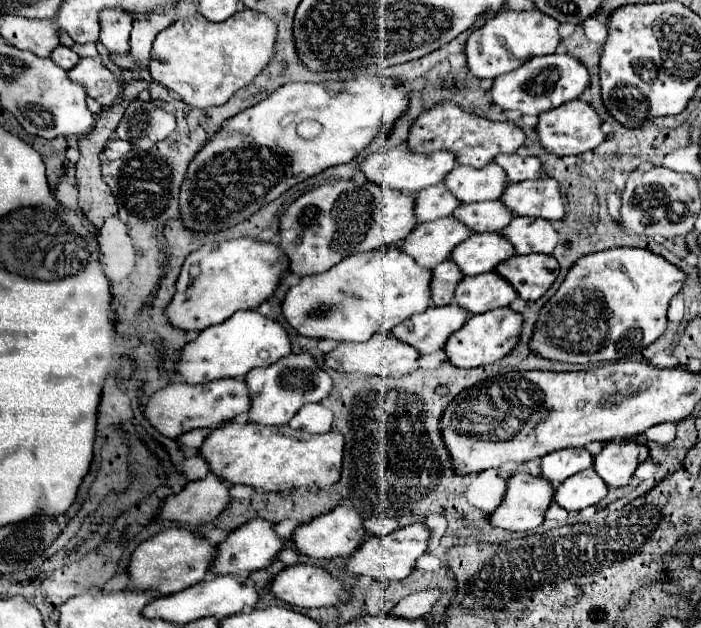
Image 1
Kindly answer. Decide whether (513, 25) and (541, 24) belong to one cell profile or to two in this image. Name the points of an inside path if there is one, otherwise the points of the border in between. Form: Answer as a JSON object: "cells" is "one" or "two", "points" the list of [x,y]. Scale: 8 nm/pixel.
{"cells":"one","points":[[541,29]]}

